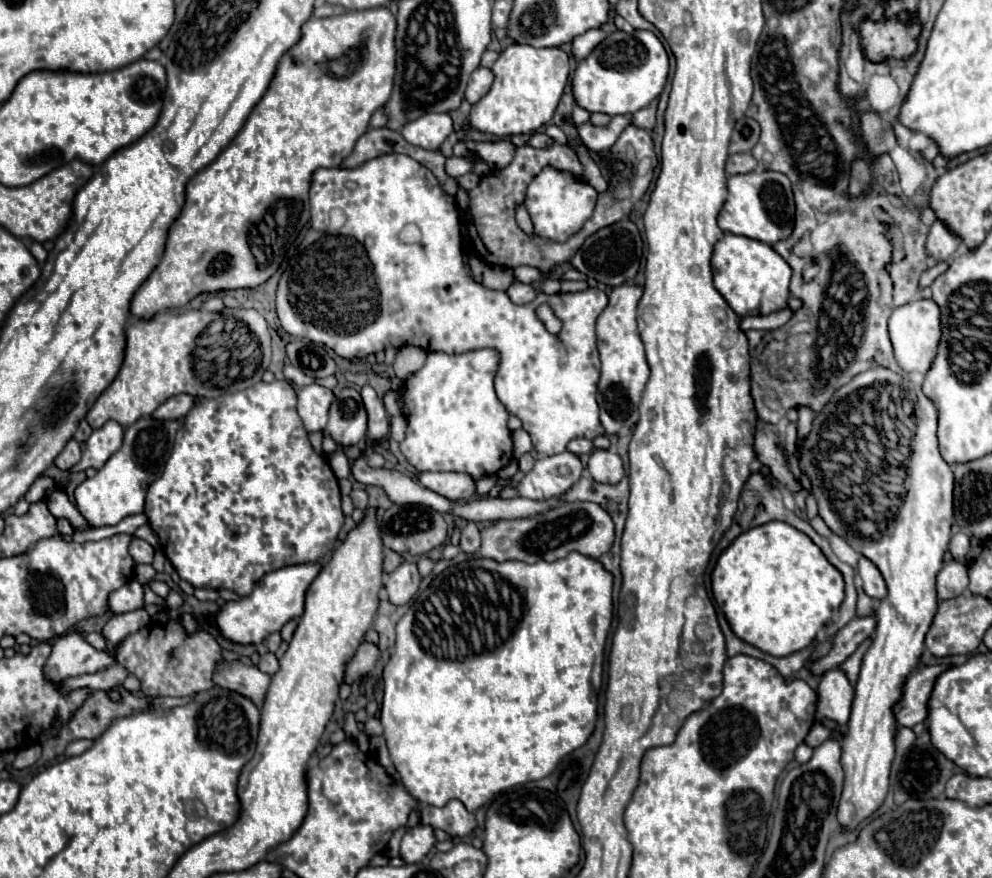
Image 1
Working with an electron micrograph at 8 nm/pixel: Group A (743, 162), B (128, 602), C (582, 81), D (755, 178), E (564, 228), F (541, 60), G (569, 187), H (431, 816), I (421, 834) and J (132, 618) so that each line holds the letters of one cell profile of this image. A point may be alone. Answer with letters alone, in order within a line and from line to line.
A
B
C
D
E G
F
H
I
J

